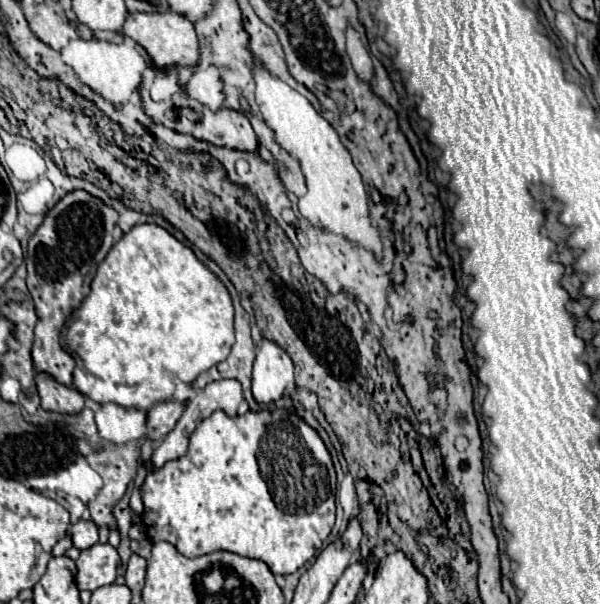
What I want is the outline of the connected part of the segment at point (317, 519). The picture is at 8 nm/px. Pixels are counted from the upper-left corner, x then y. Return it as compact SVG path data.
M283 408L275 412L247 410L235 418L229 418L223 410L215 410L191 434L185 456L157 470L153 470L149 460L145 460L145 466L147 476L141 484L145 512L141 520L147 536L151 542L171 542L185 556L227 550L263 560L273 574L285 576L321 552L335 524L337 474L331 454L307 422Z

